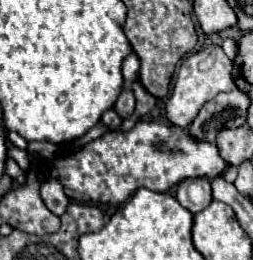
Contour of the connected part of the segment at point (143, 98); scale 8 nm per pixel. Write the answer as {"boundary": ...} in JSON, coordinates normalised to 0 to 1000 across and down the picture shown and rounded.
{"boundary":[[[518,315],[518,346],[526,346],[526,362],[534,362],[534,377],[542,377],[542,408],[534,408],[534,431],[526,431],[526,446],[510,454],[510,462],[494,462],[486,469],[486,485],[478,485],[478,500],[510,500],[565,438],[581,438],[605,408],[613,408],[613,377],[557,331],[557,315]]]}

